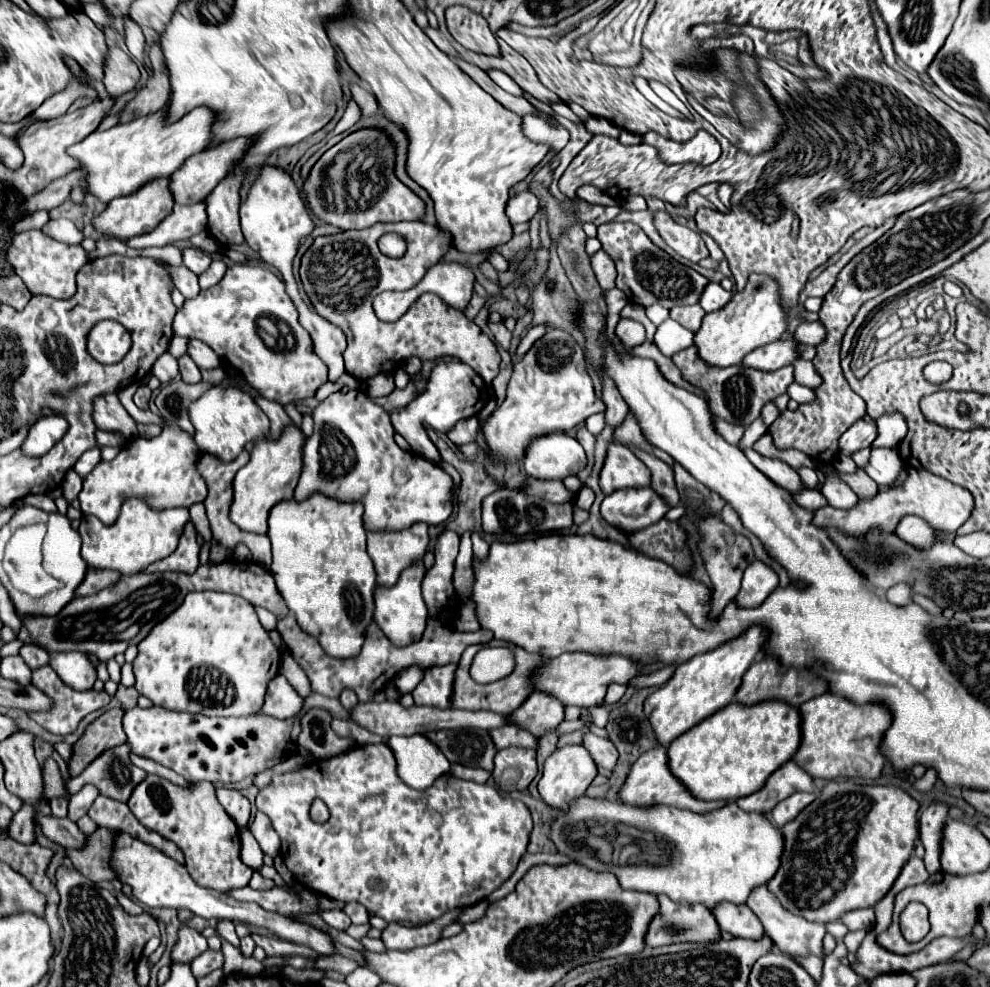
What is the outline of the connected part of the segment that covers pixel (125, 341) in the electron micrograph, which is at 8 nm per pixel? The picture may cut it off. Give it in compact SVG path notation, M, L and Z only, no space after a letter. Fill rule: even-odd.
M101 321L95 323L87 335L87 351L93 359L101 363L115 363L121 361L131 345L129 331L121 323L115 321Z

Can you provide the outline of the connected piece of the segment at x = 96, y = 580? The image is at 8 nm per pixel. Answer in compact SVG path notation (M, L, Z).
M89 569L83 583L77 587L75 597L85 597L85 595L93 595L113 583L117 583L117 579L121 579L119 571L109 571L109 569Z

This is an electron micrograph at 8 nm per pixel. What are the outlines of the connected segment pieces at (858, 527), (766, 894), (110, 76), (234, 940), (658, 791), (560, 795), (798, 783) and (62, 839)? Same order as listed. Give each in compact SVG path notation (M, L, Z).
M911 469L909 479L899 487L889 487L879 491L871 499L859 499L859 503L851 509L833 509L833 507L819 507L813 513L813 523L819 527L837 527L849 535L863 535L873 527L883 527L885 531L895 531L897 521L903 515L917 515L925 519L935 531L953 533L957 531L973 511L973 495L963 487L957 487L925 469Z
M757 887L757 891L753 891L753 895L749 895L747 907L759 917L761 925L765 927L765 933L775 941L775 945L783 953L821 957L821 939L823 939L823 925L821 923L809 923L807 919L801 919L799 915L785 911L785 907L781 907L781 903L777 903L777 897L767 887Z
M109 51L105 61L105 89L111 97L119 97L131 89L135 89L139 81L137 63L123 51Z
M225 919L219 921L219 925L217 925L217 933L219 933L219 937L223 937L225 941L229 941L233 947L239 949L240 939L237 936L235 925L232 921Z
M655 747L647 753L643 753L631 767L629 777L621 789L621 801L629 803L629 805L639 805L639 807L647 807L647 805L655 805L655 803L663 803L663 805L671 805L671 807L679 807L679 809L689 809L695 813L705 813L705 811L713 811L713 809L721 809L725 803L729 801L701 801L697 797L693 797L685 785L669 771L669 763L667 763L667 747Z
M565 745L545 759L543 775L539 779L537 789L539 789L541 799L547 805L551 805L553 809L563 809L573 799L585 795L587 787L591 785L595 777L597 777L597 765L593 763L593 757L589 755L589 751L583 745Z
M789 761L783 767L779 767L759 791L741 797L735 803L743 811L761 813L761 811L771 811L779 801L787 799L795 791L815 791L815 785L813 777L807 771L803 771L797 763Z
M41 813L35 815L37 819L37 827L41 829L41 833L63 847L71 847L77 849L81 845L85 845L85 833L79 831L79 827L71 821L71 819L57 819L57 817L43 817Z

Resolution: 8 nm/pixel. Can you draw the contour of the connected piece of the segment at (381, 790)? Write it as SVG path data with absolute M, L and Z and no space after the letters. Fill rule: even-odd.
M385 743L359 745L359 747L353 747L345 753L341 753L341 755L335 755L333 759L315 759L315 761L307 763L305 767L301 767L299 771L275 775L271 779L271 783L259 791L255 805L261 813L265 813L271 819L271 825L281 839L281 857L283 857L287 869L293 873L295 881L299 881L303 887L309 887L311 891L315 891L319 895L325 895L329 899L343 901L343 903L359 899L357 903L361 903L371 915L377 915L381 919L385 919L387 923L411 921L413 925L425 925L455 907L471 907L471 905L483 901L487 895L491 895L497 887L501 887L501 883L505 883L513 875L519 859L523 857L527 843L529 843L529 833L533 829L533 823L531 823L531 813L523 805L523 801L503 797L503 795L499 795L499 791L495 787L491 787L487 783L465 781L465 779L455 777L453 773L445 773L435 781L435 785L427 787L425 791L417 791L399 779L395 767L397 767L395 757ZM309 797L321 797L321 801L325 801L325 805L331 809L331 819L327 823L315 823L309 819Z

